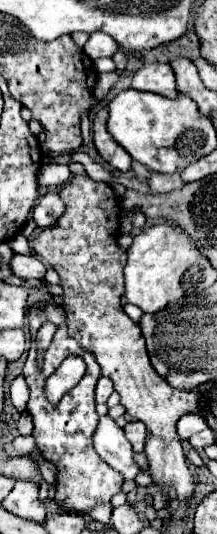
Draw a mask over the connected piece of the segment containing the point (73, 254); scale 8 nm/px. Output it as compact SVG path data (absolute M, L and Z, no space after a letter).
M71 162L69 170L75 176L59 192L67 206L65 214L55 226L45 228L35 236L33 252L59 274L69 336L95 356L101 366L101 376L113 380L113 388L121 396L127 414L147 426L145 454L149 458L155 486L175 486L175 500L187 502L193 496L195 480L189 472L175 424L183 414L197 412L201 394L177 390L153 370L139 324L123 312L121 296L127 252L117 244L121 232L121 198L107 182L91 180L81 164Z

